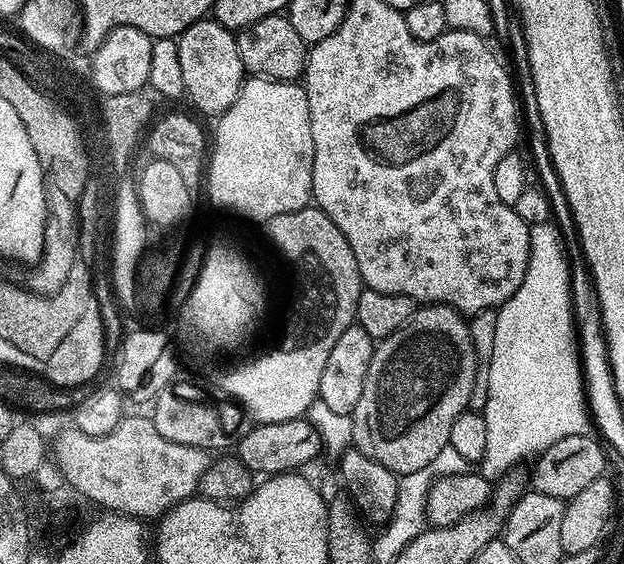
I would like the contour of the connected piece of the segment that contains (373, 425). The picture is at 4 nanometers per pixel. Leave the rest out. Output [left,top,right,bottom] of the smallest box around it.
[352,303,479,476]

